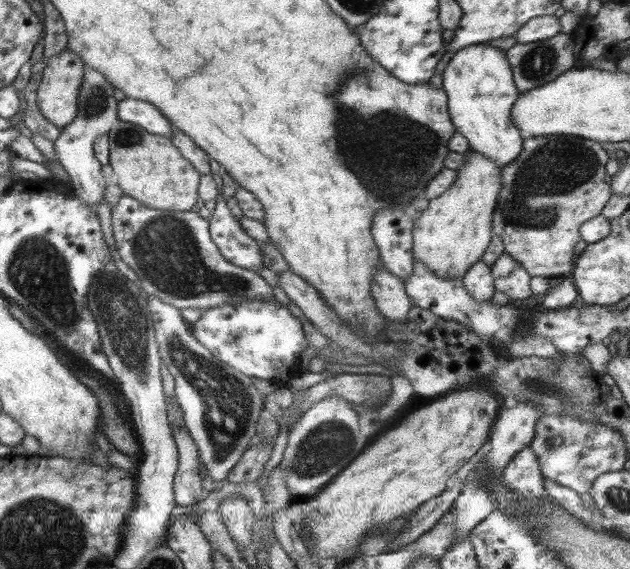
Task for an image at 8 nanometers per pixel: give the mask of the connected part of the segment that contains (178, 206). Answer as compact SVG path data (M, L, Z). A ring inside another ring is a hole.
M118 121L107 133L108 139L108 165L117 175L117 186L129 197L136 199L145 207L155 210L189 211L193 207L198 195L196 189L199 173L191 166L189 161L171 144L170 139L159 135L146 133L141 127L131 123Z

